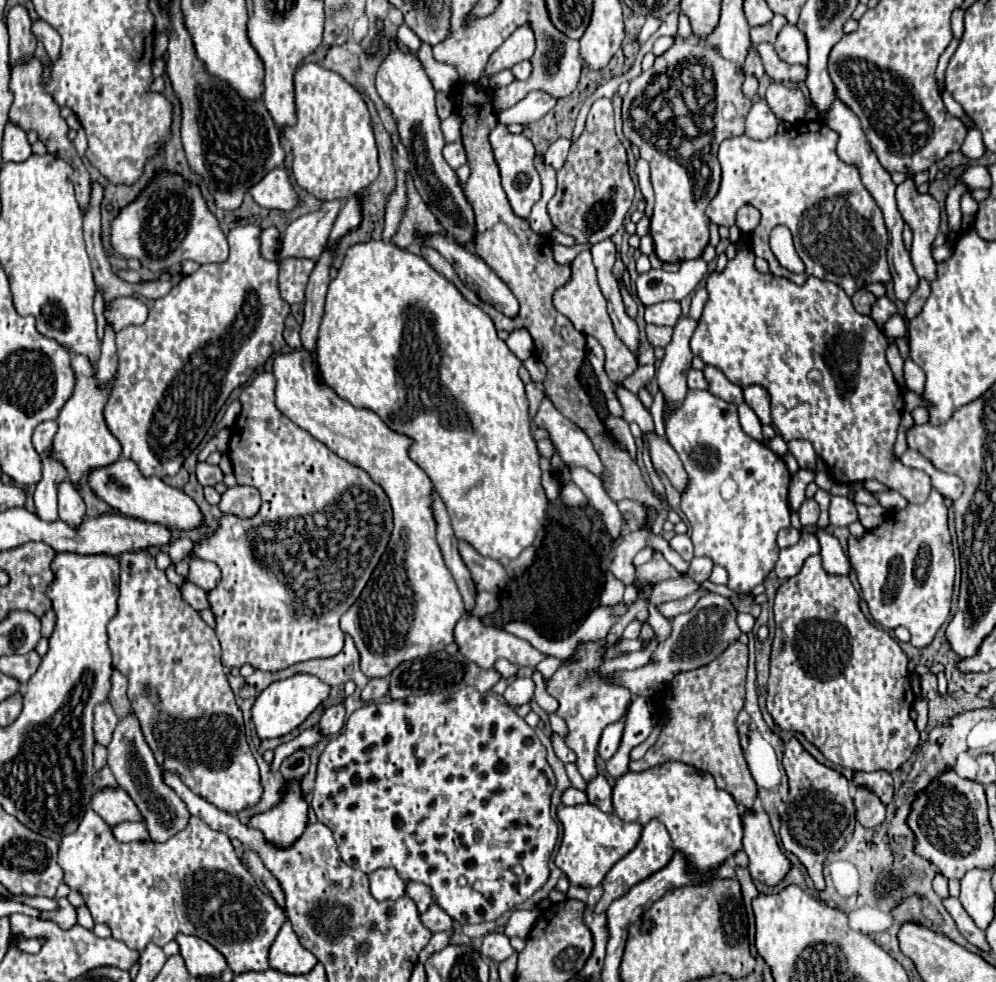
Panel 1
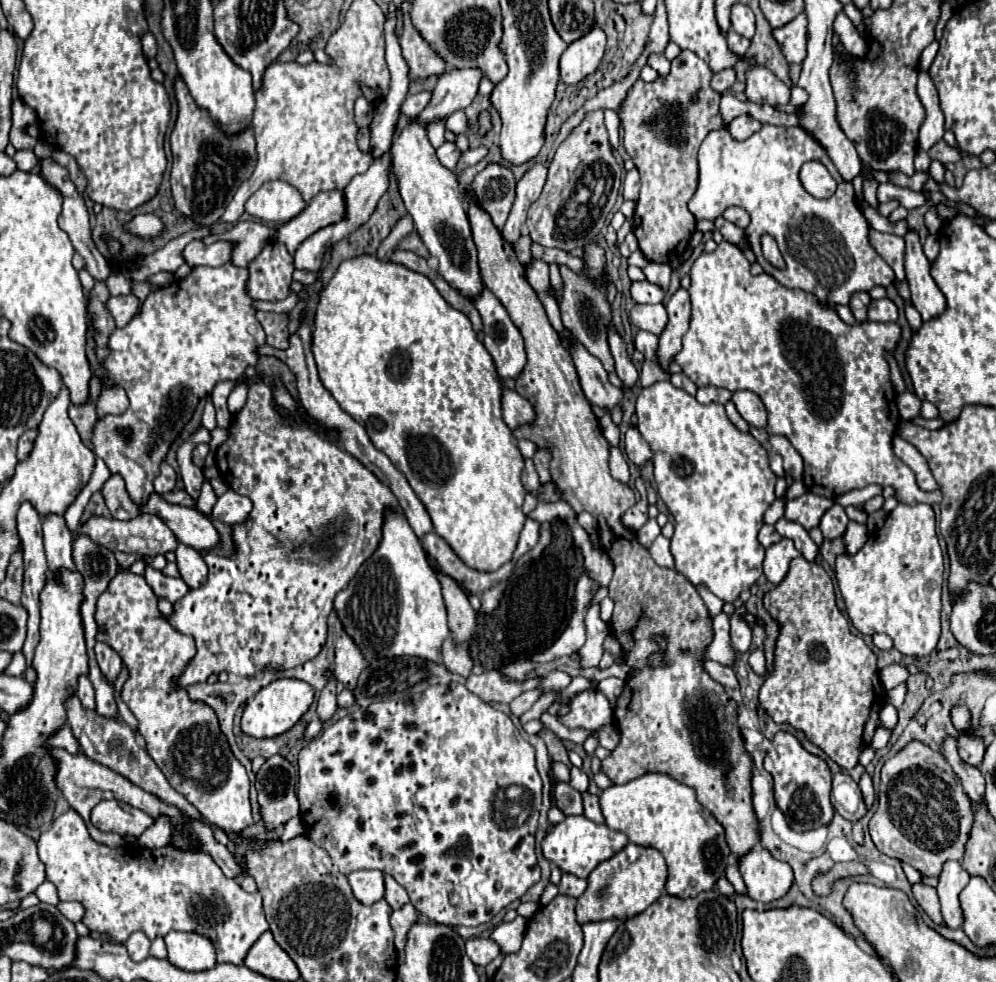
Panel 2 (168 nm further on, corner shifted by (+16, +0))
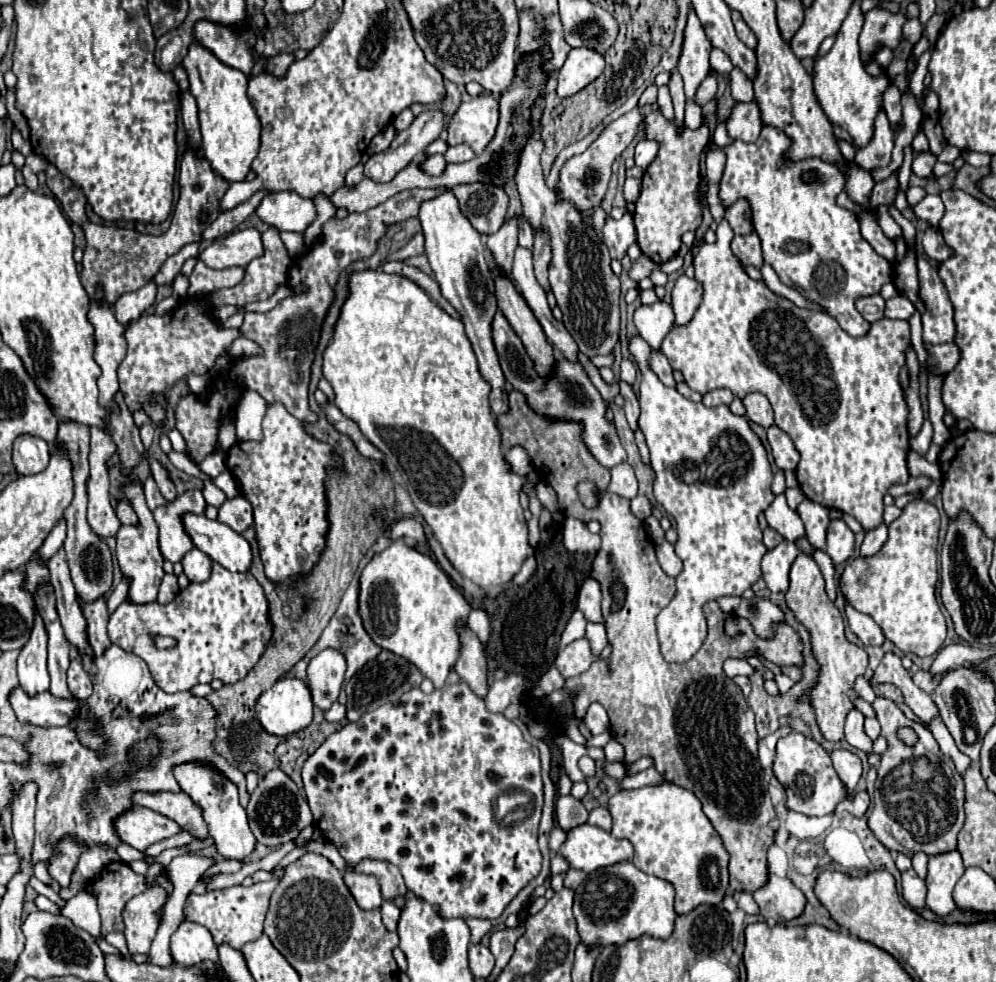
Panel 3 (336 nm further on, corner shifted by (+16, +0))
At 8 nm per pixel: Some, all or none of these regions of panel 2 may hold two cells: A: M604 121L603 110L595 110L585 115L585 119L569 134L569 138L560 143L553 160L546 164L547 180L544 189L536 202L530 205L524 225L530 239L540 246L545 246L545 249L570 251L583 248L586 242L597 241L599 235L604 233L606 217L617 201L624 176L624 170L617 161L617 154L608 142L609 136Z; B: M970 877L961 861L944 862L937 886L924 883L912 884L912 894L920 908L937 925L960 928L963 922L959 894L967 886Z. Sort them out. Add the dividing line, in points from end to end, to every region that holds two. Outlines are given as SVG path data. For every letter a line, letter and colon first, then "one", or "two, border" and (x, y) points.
A: one
B: two, border (935, 887), (939, 910), (944, 924)

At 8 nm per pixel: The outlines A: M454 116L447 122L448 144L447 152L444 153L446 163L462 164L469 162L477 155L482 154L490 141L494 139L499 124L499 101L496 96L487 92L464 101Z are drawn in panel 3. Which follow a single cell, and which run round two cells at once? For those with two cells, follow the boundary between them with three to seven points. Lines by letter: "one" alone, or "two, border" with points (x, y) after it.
A: two, border (449, 146), (463, 143), (477, 154)

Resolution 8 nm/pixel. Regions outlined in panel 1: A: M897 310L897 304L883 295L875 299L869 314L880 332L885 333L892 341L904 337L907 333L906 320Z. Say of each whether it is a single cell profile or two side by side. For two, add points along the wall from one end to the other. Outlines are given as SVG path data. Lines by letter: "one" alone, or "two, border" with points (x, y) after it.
A: two, border (896, 310), (883, 324), (885, 332)

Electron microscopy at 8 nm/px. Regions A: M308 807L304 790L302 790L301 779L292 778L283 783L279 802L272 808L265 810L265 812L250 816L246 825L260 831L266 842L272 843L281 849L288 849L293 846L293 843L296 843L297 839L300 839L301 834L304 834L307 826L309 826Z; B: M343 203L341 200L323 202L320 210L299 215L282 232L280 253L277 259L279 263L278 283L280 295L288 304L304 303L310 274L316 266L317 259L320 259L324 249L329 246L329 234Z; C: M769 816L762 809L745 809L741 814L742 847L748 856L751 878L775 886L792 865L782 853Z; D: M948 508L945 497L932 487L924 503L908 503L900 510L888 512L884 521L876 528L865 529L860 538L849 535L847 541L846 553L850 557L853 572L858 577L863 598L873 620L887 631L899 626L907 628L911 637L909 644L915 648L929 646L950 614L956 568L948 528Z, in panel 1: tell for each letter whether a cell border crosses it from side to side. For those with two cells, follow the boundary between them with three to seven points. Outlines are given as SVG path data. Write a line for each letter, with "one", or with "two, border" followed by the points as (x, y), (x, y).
A: one
B: two, border (315, 261), (305, 257), (287, 257), (279, 263)
C: one
D: one

